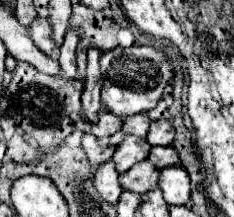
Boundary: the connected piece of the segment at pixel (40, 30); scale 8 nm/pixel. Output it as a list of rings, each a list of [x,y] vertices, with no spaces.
[[[35,18],[33,24],[29,26],[31,40],[37,44],[37,48],[45,54],[51,54],[53,50],[53,40],[51,40],[51,24],[45,18]]]

